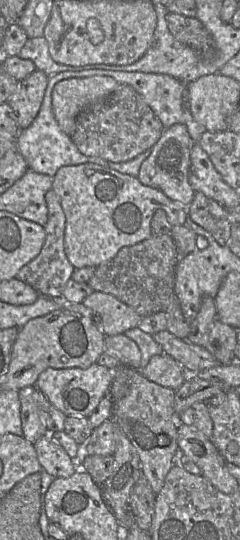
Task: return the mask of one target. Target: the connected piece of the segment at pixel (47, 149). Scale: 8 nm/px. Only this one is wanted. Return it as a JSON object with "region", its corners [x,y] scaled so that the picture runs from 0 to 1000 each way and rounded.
{"region":[[[383,128],[350,131],[275,131],[204,141],[196,163],[154,217],[117,237],[83,241],[67,254],[71,276],[96,289],[125,315],[221,328],[242,313],[271,307],[375,302],[404,302],[413,307],[438,307],[442,296],[413,291],[367,291],[329,281],[296,256],[250,239],[217,202],[217,169],[238,154],[296,144],[350,144],[363,141],[383,143],[413,139],[463,139],[463,135],[438,128]]]}

